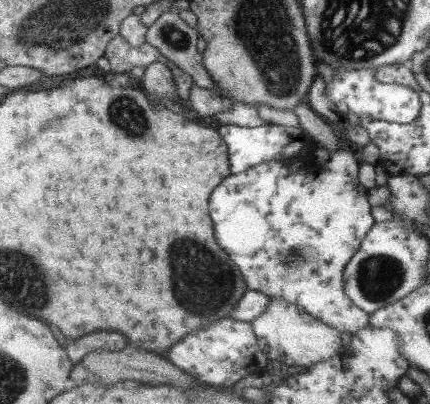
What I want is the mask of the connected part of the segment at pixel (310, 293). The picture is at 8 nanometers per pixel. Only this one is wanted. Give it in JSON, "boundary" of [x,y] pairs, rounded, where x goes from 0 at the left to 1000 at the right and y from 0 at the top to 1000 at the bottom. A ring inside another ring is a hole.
{"boundary":[[[816,361],[765,374],[751,408],[728,399],[695,428],[672,423],[663,401],[612,401],[523,438],[486,493],[505,601],[556,661],[574,715],[626,735],[656,735],[667,750],[698,755],[733,790],[816,827],[856,804],[858,777],[807,735],[798,668],[874,552],[853,498],[856,458],[833,433],[837,401],[828,369]]]}

